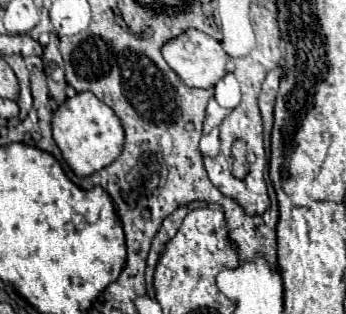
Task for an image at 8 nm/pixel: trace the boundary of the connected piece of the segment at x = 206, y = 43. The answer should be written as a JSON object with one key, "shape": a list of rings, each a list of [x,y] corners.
{"shape":[[[187,31],[179,39],[167,43],[163,47],[163,57],[189,87],[213,89],[215,83],[223,79],[229,69],[229,55],[223,51],[221,43],[201,31]]]}

